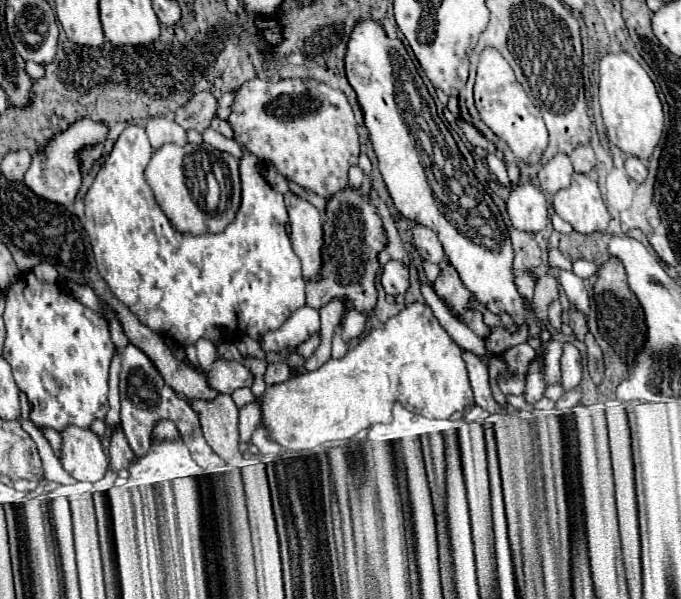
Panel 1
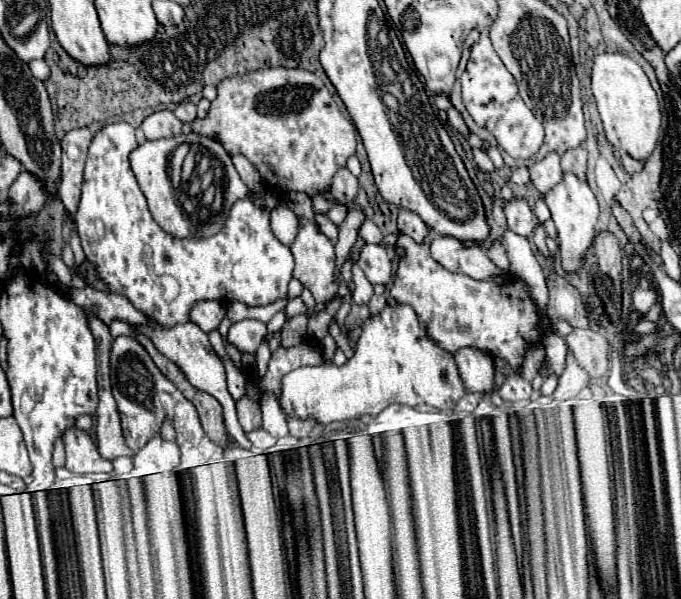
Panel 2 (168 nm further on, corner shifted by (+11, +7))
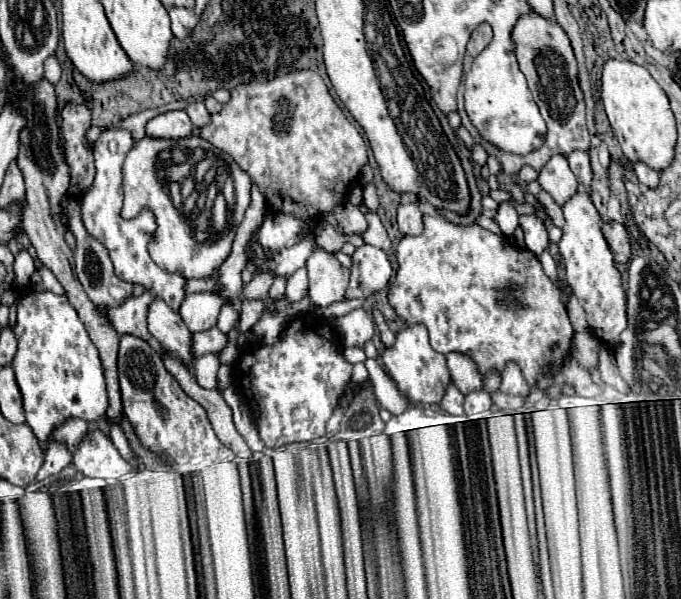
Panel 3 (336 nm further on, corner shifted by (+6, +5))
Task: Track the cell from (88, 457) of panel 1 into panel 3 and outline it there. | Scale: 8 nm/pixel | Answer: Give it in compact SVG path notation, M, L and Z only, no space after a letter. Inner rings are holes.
M100 429L86 433L74 451L74 465L86 477L102 477L106 481L118 481L132 471L132 465L118 453L112 439Z

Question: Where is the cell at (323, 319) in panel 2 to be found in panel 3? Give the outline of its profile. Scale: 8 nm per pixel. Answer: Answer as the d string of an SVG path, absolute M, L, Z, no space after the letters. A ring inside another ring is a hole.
M362 245L352 255L352 269L346 290L346 299L366 299L380 293L392 277L388 255L372 245Z

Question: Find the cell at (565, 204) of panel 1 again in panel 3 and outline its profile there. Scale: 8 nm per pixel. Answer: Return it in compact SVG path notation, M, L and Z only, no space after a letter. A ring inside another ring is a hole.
M578 191L562 209L566 225L562 227L562 239L558 245L566 265L566 281L586 311L590 333L610 345L610 349L616 349L620 345L620 333L628 327L626 291L622 289L622 275L614 263L614 255L602 235L602 219L590 193Z

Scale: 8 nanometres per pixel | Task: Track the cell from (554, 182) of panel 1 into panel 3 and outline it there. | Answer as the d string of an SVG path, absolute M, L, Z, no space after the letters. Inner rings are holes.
M554 155L538 175L540 187L552 195L552 199L562 207L576 191L578 191L578 179L574 177L566 157Z

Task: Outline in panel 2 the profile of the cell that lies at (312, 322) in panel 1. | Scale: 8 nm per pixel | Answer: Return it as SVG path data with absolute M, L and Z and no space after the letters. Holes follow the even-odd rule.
M245 319L229 329L229 343L233 343L241 353L255 353L263 341L263 323L255 319Z

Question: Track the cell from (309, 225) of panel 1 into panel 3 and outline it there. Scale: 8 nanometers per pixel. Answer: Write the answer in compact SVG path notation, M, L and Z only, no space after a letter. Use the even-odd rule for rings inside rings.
M316 247L306 261L308 269L308 295L316 307L328 307L330 303L344 301L350 271L338 263L338 259Z

